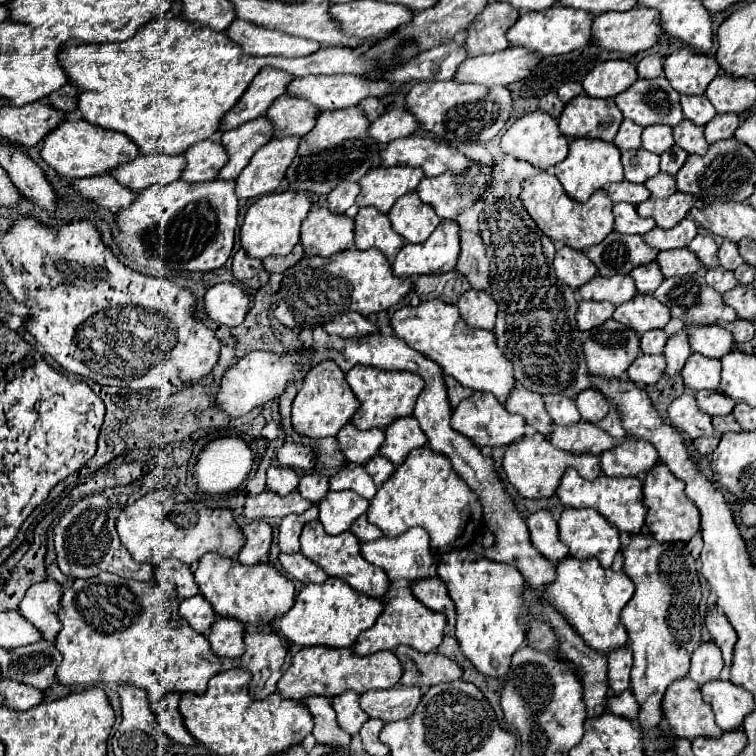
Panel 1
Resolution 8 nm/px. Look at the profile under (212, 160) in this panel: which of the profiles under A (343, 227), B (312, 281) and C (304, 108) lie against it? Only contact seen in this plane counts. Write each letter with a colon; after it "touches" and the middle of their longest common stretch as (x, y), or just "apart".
A: apart
B: apart
C: apart

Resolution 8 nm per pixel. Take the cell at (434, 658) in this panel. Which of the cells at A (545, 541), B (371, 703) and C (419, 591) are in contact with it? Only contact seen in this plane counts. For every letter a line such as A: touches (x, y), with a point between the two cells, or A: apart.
A: apart
B: touches (411, 685)
C: apart

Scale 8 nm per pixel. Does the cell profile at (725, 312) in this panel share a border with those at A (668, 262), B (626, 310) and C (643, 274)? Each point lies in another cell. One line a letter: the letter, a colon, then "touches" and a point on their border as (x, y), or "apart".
A: touches (684, 274)
B: touches (663, 303)
C: touches (659, 284)

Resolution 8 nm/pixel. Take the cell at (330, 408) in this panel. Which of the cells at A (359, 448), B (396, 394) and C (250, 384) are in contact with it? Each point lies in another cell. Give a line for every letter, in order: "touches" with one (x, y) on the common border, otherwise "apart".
A: touches (340, 429)
B: touches (354, 396)
C: touches (303, 376)

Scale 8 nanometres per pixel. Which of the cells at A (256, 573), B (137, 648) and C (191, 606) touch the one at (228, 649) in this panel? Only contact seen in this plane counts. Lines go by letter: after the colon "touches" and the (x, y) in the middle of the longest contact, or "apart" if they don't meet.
A: touches (231, 616)
B: touches (215, 652)
C: touches (210, 625)

